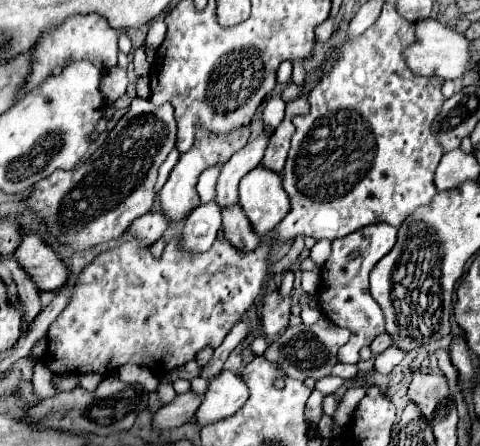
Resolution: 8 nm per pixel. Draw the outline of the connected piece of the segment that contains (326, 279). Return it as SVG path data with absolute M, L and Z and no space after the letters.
M390 224L366 226L358 232L352 232L350 236L332 242L332 254L320 272L322 274L320 300L324 316L338 326L350 328L352 332L348 344L342 346L342 352L338 352L338 358L344 364L358 364L360 350L364 346L370 346L374 338L384 332L384 314L376 304L376 300L368 294L368 274L376 266L376 262L382 256L386 256L386 252L390 252L394 244L396 244L396 228Z

